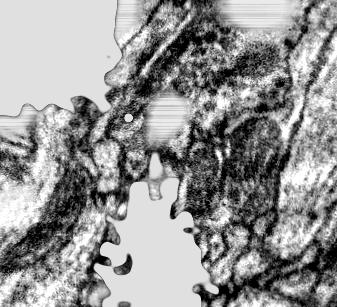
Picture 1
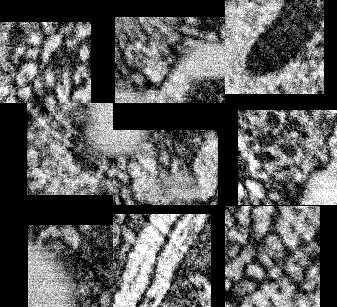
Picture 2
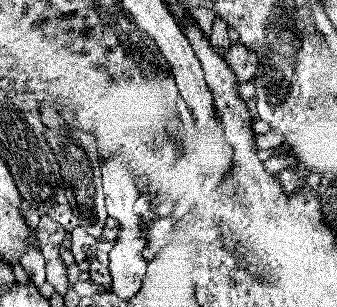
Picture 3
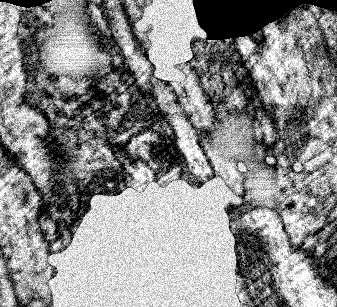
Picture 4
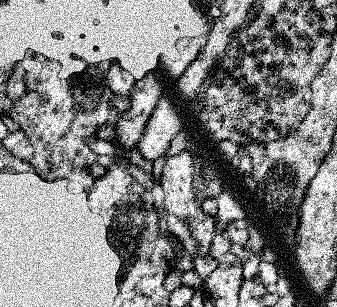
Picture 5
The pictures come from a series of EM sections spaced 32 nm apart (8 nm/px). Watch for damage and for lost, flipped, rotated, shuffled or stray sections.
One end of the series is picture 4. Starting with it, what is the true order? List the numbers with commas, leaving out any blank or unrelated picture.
4, 2, 5, 3, 1

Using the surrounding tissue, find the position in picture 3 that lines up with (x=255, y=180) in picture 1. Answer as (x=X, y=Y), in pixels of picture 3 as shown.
(x=30, y=170)

